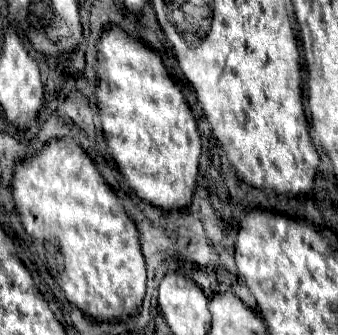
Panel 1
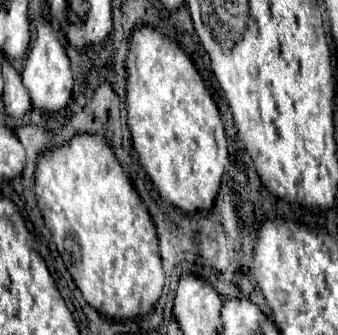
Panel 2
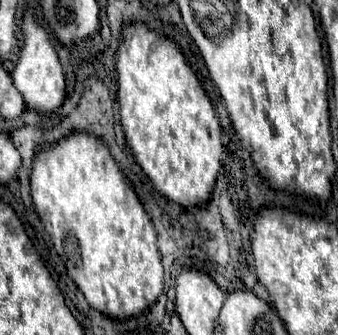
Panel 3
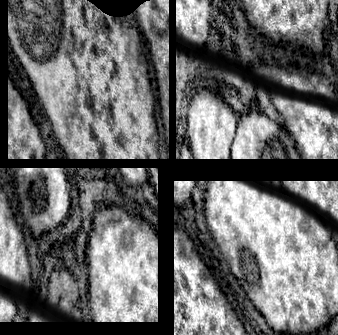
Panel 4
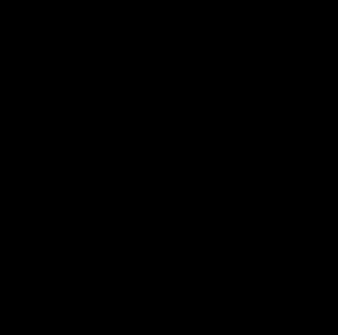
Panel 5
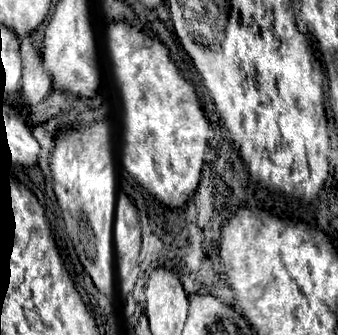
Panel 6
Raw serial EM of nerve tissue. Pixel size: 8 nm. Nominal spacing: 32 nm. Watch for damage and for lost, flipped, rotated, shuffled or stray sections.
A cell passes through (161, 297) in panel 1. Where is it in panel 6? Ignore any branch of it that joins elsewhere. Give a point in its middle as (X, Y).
(167, 307)

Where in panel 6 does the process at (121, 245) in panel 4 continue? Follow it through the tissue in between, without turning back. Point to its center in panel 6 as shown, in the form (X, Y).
(142, 117)

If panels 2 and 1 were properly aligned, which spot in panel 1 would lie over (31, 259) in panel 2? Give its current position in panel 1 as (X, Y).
(13, 264)

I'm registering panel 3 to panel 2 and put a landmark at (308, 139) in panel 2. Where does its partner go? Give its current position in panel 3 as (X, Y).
(302, 131)

